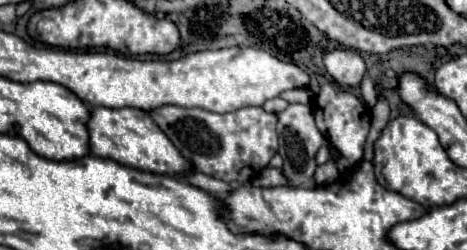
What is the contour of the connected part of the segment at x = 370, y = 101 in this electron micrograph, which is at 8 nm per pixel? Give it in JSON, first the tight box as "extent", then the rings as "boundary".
{"extent":[360,74,376,108],"boundary":[[[368,74],[362,78],[360,92],[362,92],[362,100],[372,108],[376,104],[376,90],[374,90],[374,82],[372,82],[372,78]]]}

